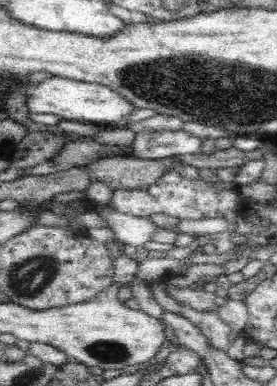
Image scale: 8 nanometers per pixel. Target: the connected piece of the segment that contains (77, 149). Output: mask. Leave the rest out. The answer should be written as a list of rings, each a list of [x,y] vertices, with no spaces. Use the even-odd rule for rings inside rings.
[[[82,137],[74,142],[65,143],[61,151],[54,156],[53,161],[64,170],[69,167],[88,165],[92,160],[106,156],[127,156],[130,147],[110,146],[98,144],[88,137]]]

